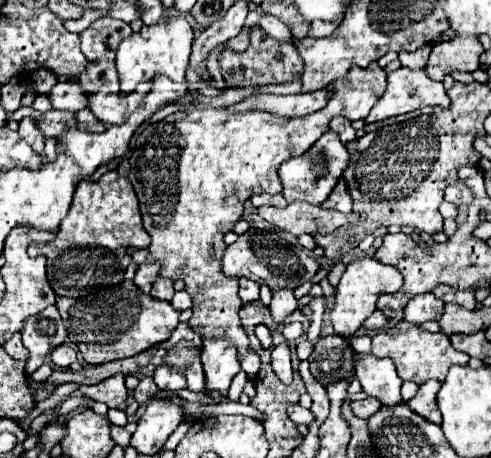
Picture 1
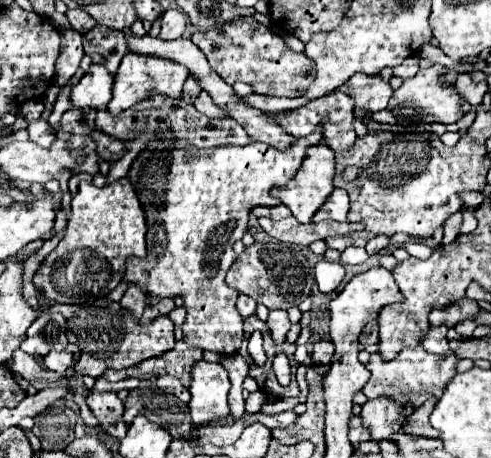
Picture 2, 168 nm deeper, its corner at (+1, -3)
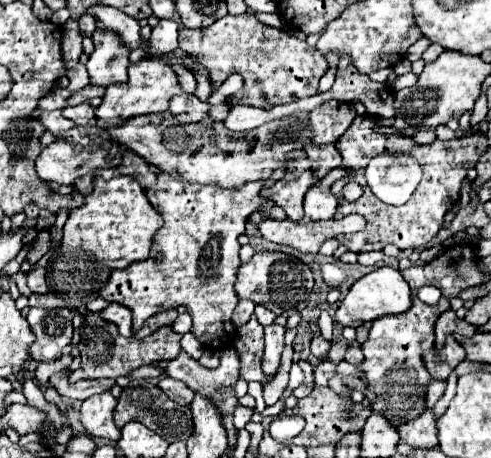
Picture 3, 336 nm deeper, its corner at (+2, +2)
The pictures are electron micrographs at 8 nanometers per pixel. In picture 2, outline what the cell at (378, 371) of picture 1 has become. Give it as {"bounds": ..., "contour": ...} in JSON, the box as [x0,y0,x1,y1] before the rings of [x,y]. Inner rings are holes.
{"bounds":[362,397,406,439],"contour":[[[376,397],[368,399],[362,405],[362,421],[372,431],[372,439],[390,439],[394,431],[398,431],[406,417],[402,415],[404,405],[392,397]]]}

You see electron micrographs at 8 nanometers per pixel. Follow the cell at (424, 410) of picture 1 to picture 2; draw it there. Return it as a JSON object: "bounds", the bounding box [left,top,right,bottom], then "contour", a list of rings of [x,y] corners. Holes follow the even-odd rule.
{"bounds":[402,397,438,437],"contour":[[[430,397],[426,403],[422,403],[418,409],[414,409],[414,413],[406,417],[406,423],[404,423],[402,429],[404,429],[406,433],[410,433],[410,435],[438,437],[438,429],[434,429],[434,427],[428,423],[428,417],[430,417],[436,401],[438,401],[436,397]]]}

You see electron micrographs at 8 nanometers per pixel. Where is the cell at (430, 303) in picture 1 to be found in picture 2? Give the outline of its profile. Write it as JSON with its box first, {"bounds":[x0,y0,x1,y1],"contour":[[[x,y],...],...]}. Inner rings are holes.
{"bounds":[422,325,452,353],"contour":[[[446,325],[430,327],[422,337],[422,347],[426,347],[426,351],[430,351],[430,353],[452,353],[448,347],[446,331],[448,331]]]}

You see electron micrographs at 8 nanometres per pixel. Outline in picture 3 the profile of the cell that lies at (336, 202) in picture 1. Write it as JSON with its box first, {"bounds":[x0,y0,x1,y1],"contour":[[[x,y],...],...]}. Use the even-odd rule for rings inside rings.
{"bounds":[303,165,350,222],"contour":[[[340,165],[321,179],[319,186],[311,186],[311,190],[305,196],[305,214],[303,222],[307,220],[331,220],[337,210],[337,198],[331,194],[329,186],[348,175],[350,168]]]}

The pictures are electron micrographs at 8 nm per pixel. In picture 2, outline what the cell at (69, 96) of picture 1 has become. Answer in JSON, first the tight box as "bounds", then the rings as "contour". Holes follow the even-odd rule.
{"bounds":[70,65,112,109],"contour":[[[92,65],[90,71],[74,85],[70,101],[74,107],[92,107],[102,109],[112,99],[112,75],[98,65]]]}

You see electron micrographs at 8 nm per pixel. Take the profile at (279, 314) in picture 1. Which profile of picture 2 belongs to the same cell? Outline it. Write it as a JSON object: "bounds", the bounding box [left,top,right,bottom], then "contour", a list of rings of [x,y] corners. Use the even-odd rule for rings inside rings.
{"bounds":[266,309,292,343],"contour":[[[272,309],[266,323],[268,323],[270,335],[276,343],[282,343],[286,339],[286,333],[290,331],[290,325],[292,325],[288,319],[288,311],[284,311],[284,309]]]}

